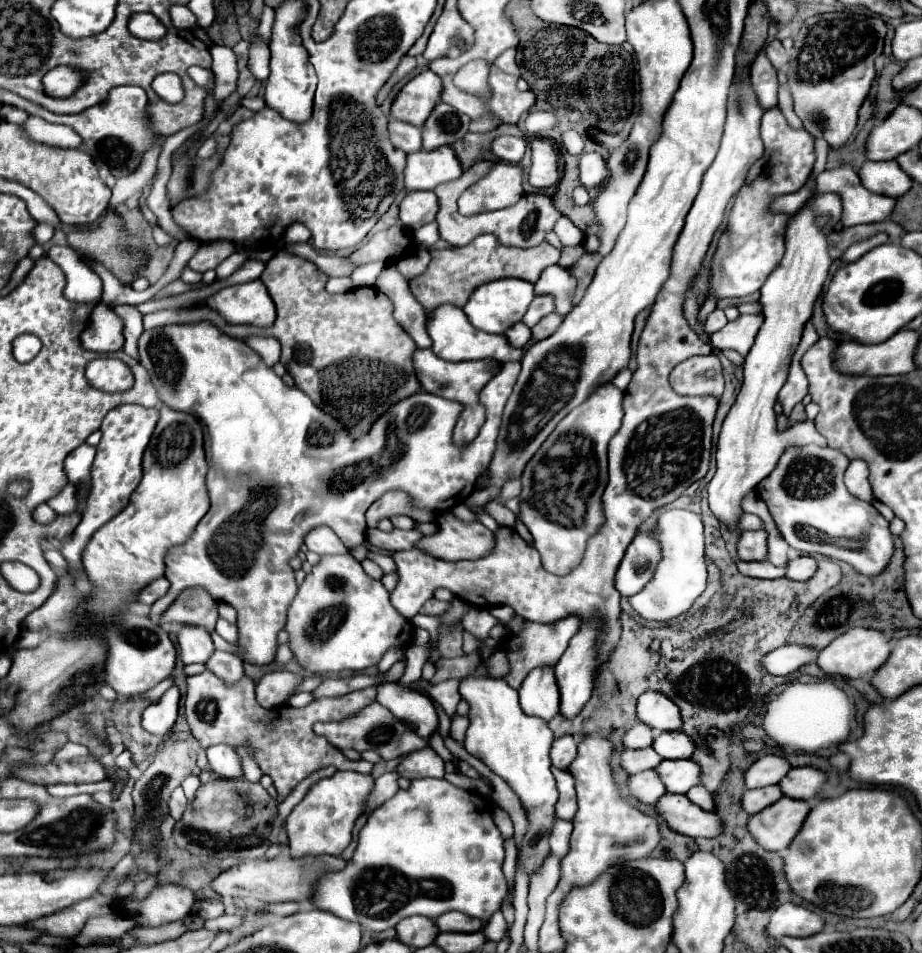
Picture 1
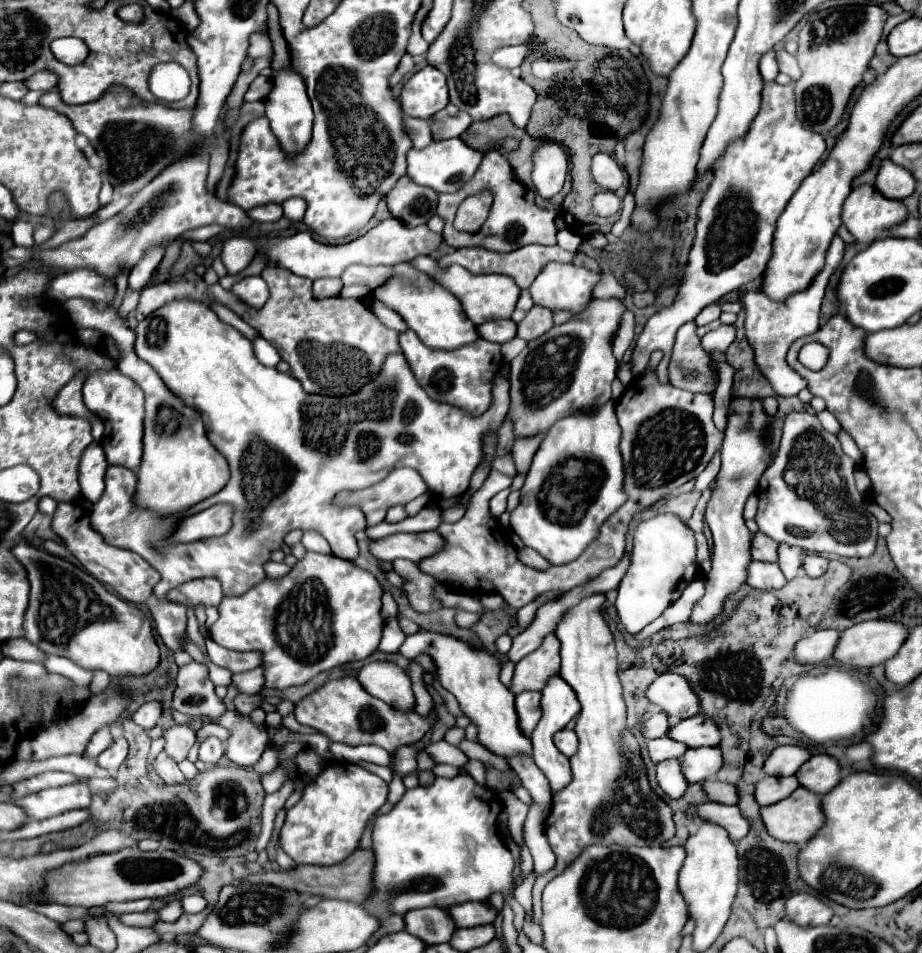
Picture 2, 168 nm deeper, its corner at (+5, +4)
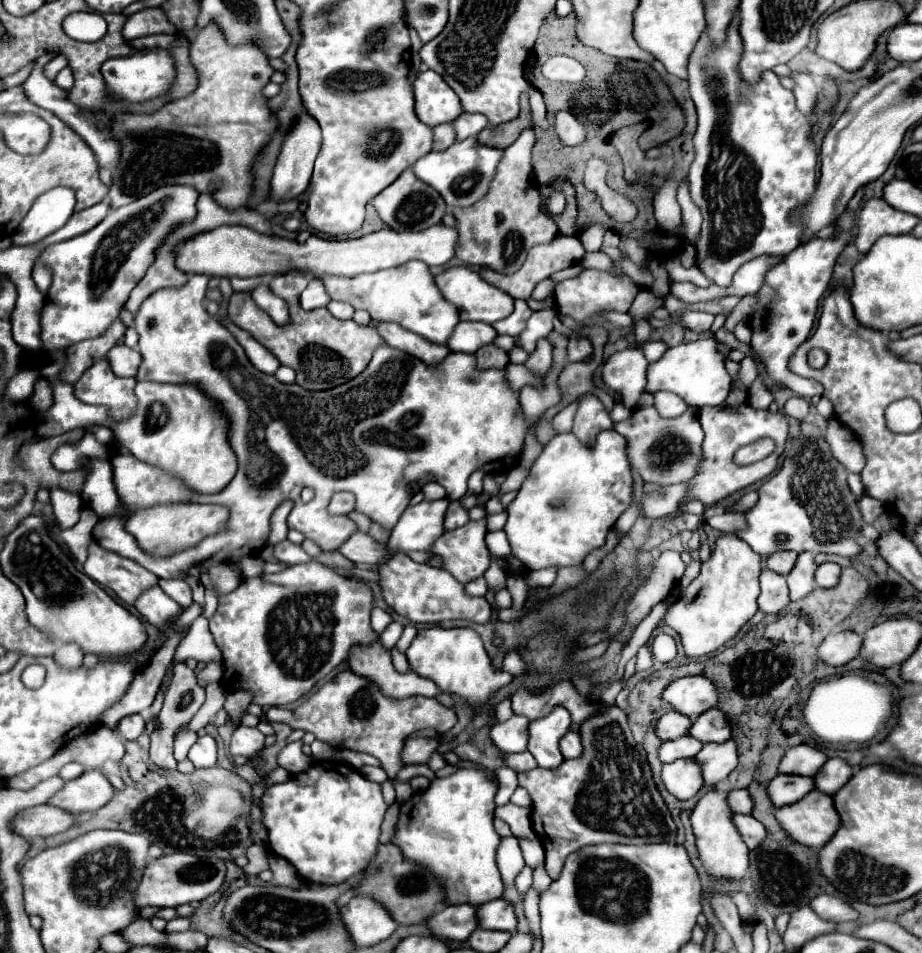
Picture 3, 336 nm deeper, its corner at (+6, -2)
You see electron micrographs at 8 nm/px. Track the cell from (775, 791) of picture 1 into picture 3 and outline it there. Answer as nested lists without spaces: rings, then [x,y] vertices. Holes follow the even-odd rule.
[[[778,775],[768,785],[770,799],[776,807],[784,807],[784,805],[800,801],[812,789],[814,789],[814,779],[800,777],[800,775]]]

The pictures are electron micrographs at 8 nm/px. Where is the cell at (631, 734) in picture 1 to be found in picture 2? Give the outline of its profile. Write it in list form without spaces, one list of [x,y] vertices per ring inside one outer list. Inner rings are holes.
[[[657,713],[651,715],[647,721],[643,721],[639,731],[645,739],[657,739],[657,737],[665,737],[667,729],[669,729],[669,719],[665,719],[663,713]]]

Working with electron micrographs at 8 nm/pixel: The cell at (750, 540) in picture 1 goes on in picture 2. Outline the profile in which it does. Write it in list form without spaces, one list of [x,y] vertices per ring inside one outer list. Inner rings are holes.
[[[757,531],[751,541],[751,557],[755,561],[777,561],[777,541]]]

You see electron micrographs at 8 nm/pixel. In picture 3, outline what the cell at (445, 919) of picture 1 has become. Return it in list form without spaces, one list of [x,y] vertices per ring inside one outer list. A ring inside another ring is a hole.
[[[494,899],[478,907],[478,921],[484,929],[500,929],[508,933],[516,933],[518,919],[514,913],[514,905],[506,899]]]

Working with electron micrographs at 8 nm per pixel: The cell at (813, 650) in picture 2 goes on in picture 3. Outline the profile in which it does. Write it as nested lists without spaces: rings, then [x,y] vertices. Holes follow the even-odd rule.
[[[840,631],[824,639],[824,643],[820,645],[820,659],[830,665],[846,665],[848,661],[860,655],[860,647],[862,647],[862,637],[858,633]]]

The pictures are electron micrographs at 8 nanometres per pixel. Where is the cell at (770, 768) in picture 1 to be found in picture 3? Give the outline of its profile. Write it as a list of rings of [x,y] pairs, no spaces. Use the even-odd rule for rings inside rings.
[[[798,745],[784,755],[780,763],[780,773],[814,777],[826,761],[828,761],[828,755],[822,749],[816,749],[810,745]]]

